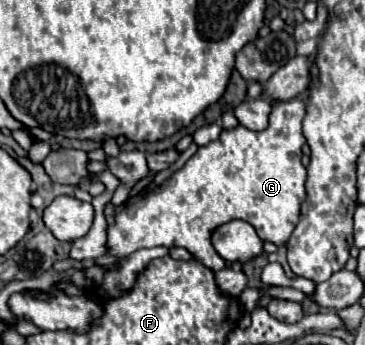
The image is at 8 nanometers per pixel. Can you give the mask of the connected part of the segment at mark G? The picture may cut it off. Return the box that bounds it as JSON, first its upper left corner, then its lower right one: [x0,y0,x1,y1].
[107,97,307,271]

